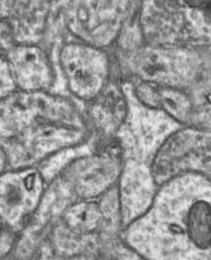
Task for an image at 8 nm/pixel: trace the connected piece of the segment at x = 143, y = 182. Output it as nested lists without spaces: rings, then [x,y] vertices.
[[[125,78],[119,87],[126,102],[126,116],[118,127],[115,138],[121,147],[122,172],[118,179],[122,232],[137,218],[143,216],[152,206],[159,186],[152,174],[155,156],[169,136],[186,125],[169,115],[163,108],[151,108],[143,104],[135,93],[136,78]]]

